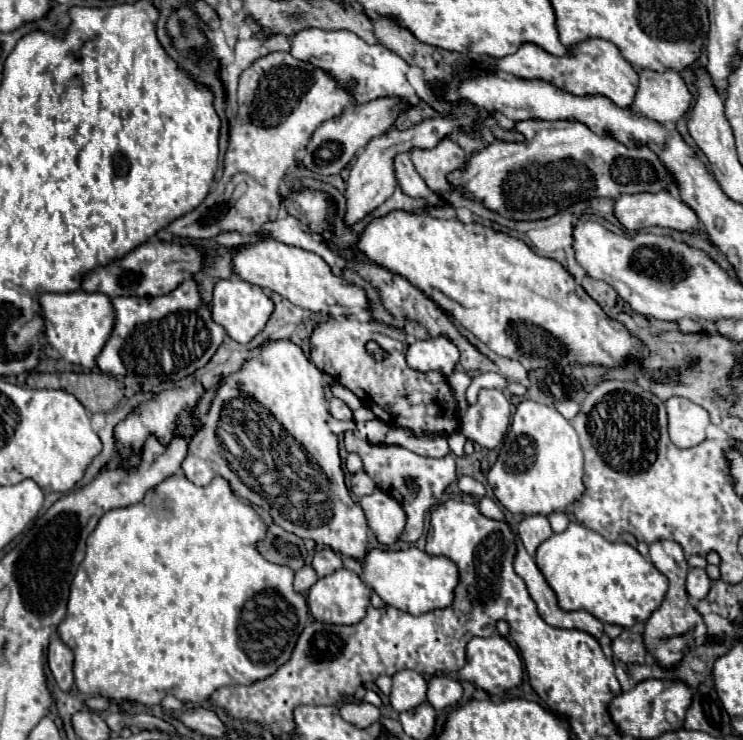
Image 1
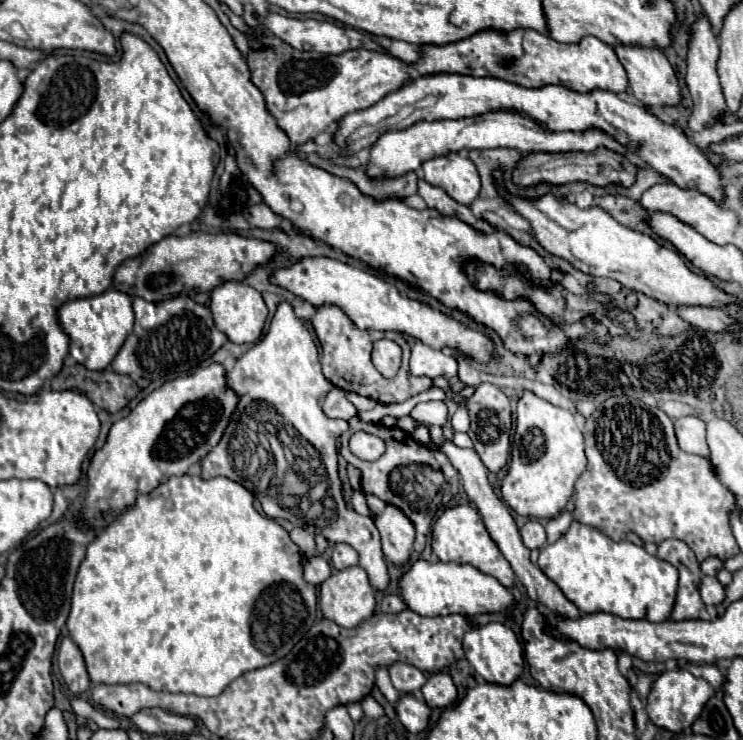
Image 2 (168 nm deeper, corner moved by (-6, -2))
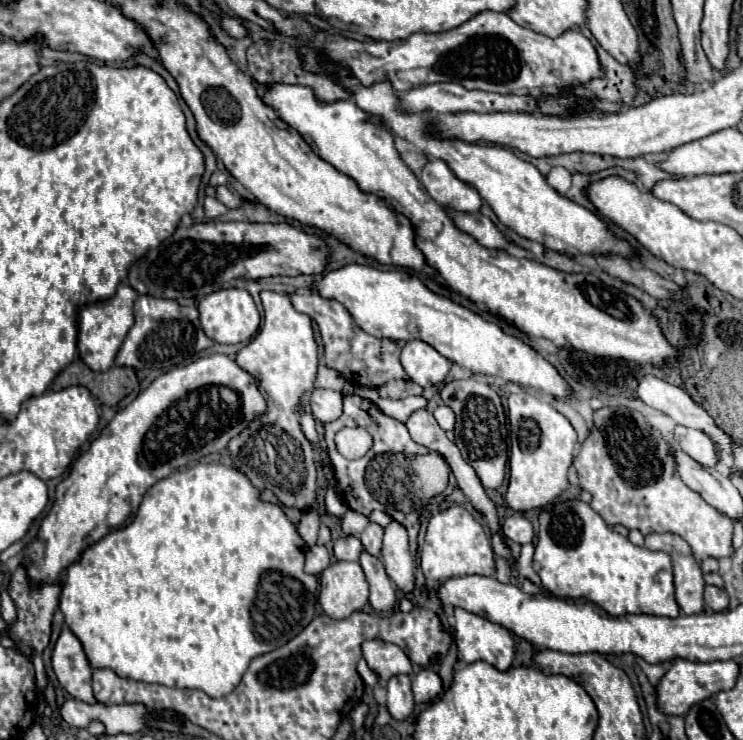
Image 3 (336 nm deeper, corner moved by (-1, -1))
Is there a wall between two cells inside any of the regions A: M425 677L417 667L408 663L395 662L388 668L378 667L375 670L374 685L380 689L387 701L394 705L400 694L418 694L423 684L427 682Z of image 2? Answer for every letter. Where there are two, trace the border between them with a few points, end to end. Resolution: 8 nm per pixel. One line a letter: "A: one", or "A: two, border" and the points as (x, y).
A: two, border (388, 668), (391, 683), (400, 693)

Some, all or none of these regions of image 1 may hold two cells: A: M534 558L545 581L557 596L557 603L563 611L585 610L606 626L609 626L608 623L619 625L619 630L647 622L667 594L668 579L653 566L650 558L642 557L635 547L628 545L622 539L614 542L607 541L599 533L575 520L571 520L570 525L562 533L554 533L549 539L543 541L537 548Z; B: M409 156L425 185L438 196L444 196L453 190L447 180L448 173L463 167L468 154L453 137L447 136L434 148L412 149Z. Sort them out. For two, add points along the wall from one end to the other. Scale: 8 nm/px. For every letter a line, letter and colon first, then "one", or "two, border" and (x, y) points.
A: one
B: one

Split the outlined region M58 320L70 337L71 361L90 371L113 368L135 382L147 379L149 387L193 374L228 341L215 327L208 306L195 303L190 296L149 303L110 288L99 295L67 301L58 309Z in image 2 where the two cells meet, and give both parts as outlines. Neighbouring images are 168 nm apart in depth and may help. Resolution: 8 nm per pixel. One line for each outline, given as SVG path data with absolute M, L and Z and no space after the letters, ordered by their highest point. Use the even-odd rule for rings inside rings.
M110 288L99 295L74 299L61 305L58 309L58 320L62 330L70 337L69 359L90 371L110 368L122 343L133 330L132 302L133 298L129 294Z
M190 296L173 297L161 300L161 303L149 303L142 297L134 297L132 307L133 330L122 343L110 368L135 382L147 379L149 387L159 387L170 379L193 374L228 341L227 335L215 327L208 306L195 303Z

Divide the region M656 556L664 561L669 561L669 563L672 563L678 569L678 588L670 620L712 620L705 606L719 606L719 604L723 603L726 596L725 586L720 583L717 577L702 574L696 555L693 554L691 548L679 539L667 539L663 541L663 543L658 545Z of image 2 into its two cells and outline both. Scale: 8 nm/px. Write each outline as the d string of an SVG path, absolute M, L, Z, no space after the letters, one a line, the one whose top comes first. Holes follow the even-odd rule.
M667 539L658 545L656 556L678 569L678 588L670 620L712 620L700 597L700 563L683 541Z
M702 574L699 592L702 603L705 605L719 606L726 596L725 586L720 583L717 577L705 574Z

